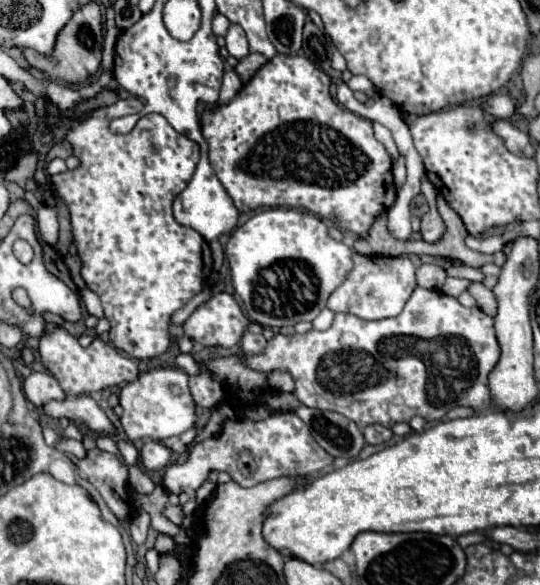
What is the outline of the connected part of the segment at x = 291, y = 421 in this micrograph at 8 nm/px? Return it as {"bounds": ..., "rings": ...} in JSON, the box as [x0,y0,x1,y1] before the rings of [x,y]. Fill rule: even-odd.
{"bounds":[163,412,335,496],"rings":[[[273,412],[263,420],[225,420],[223,430],[219,436],[207,438],[195,444],[189,450],[189,458],[183,464],[173,464],[165,470],[163,486],[175,494],[189,494],[193,496],[199,486],[209,478],[209,472],[227,472],[231,480],[239,486],[255,486],[273,478],[307,478],[321,474],[327,466],[331,466],[335,458],[325,454],[321,446],[317,446],[315,438],[311,436],[305,422],[295,412]],[[235,466],[241,476],[235,476]]]}

